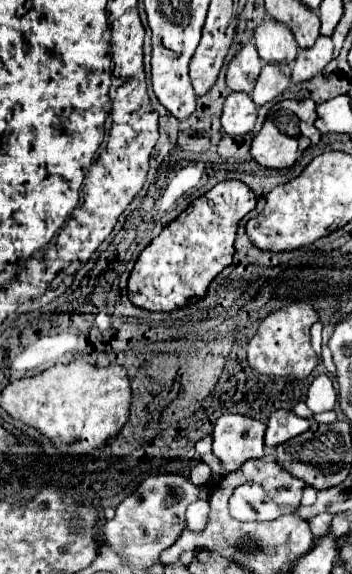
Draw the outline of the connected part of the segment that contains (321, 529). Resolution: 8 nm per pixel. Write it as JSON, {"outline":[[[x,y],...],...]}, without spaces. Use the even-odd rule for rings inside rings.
{"outline":[[[320,513],[316,517],[312,517],[308,523],[310,523],[310,531],[316,539],[324,537],[328,533],[328,519],[330,519],[330,513]]]}

